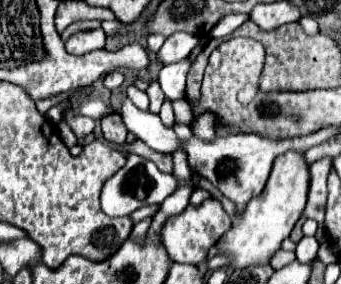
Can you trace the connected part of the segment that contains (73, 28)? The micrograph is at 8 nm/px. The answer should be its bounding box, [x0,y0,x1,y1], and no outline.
[61,20,101,43]

